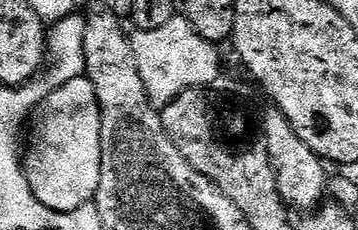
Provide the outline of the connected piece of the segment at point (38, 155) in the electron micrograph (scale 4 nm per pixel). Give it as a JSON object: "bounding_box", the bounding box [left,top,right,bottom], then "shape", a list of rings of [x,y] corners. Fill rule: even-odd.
{"bounding_box":[23,76,101,213],"shape":[[[84,76],[71,79],[71,83],[63,83],[40,106],[37,126],[29,137],[29,150],[23,153],[23,168],[25,178],[32,193],[44,206],[51,207],[59,213],[72,213],[79,206],[90,204],[95,198],[99,187],[101,174],[101,107],[95,93],[95,87]]]}

